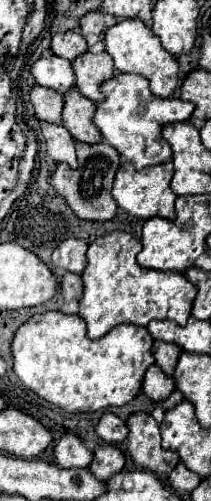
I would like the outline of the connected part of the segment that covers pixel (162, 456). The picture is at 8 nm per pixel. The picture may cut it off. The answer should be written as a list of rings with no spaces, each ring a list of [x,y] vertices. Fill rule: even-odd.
[[[134,413],[126,419],[128,439],[126,449],[132,463],[140,469],[152,471],[156,475],[168,475],[180,461],[174,451],[166,451],[160,445],[158,423],[148,413]]]

